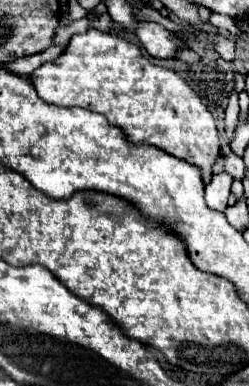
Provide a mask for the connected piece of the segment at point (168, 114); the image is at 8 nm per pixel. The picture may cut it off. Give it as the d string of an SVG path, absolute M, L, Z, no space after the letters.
M90 27L84 33L72 35L70 43L64 47L60 57L56 61L40 65L30 75L30 81L46 103L54 103L60 107L82 107L82 109L100 113L108 119L110 125L122 129L122 133L126 135L126 139L130 143L152 145L176 159L196 165L202 169L202 181L206 185L210 183L210 177L212 177L210 167L220 157L218 131L216 131L216 121L214 121L212 113L204 107L202 99L188 87L188 83L176 71L152 65L148 61L148 57L140 55L140 49L134 43L130 43L118 35L104 33L104 31Z

